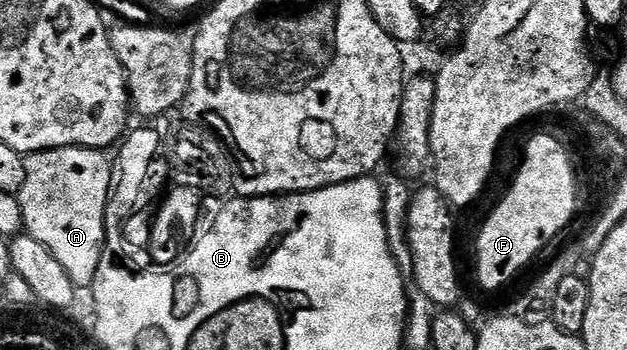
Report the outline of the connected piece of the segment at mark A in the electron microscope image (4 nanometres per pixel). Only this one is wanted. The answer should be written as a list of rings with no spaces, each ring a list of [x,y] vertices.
[[[60,146],[54,150],[38,150],[36,154],[25,158],[27,180],[23,180],[20,192],[21,211],[27,234],[46,246],[59,260],[70,280],[77,288],[92,287],[99,260],[106,253],[105,214],[109,210],[109,199],[115,185],[115,166],[105,159],[106,155],[99,150],[86,146]]]

